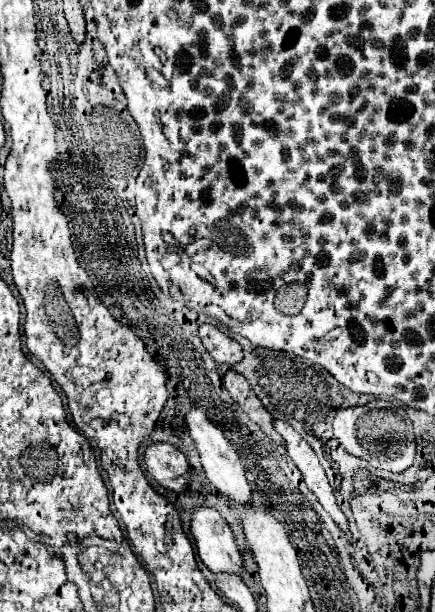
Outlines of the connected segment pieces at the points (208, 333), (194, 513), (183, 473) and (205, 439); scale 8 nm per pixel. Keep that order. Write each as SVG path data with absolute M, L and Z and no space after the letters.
M202 325L198 335L202 339L202 345L212 355L214 361L228 363L228 365L236 365L238 361L242 361L242 347L240 347L240 343L234 341L232 337L228 337L226 333L222 333L218 327Z
M198 505L190 509L190 533L196 541L200 561L214 573L228 571L240 575L242 559L234 535L218 509Z
M160 441L150 443L144 451L144 463L146 471L158 485L172 491L186 491L190 467L178 449L172 449L172 445L164 445Z
M192 407L186 415L184 415L184 423L190 431L190 437L200 453L200 459L202 459L202 467L206 471L206 477L208 481L222 493L230 495L234 501L238 503L248 503L250 501L250 485L246 481L246 473L244 473L244 465L242 461L238 459L238 455L234 453L234 449L230 447L230 443L226 441L226 437L222 435L222 431L218 427L214 427L208 417L198 411L196 407Z

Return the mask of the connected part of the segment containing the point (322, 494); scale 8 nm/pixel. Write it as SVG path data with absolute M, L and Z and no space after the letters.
M274 419L274 429L282 435L282 439L286 441L286 451L288 455L292 457L292 461L296 463L296 467L300 469L302 473L302 481L306 483L306 487L318 497L320 505L330 513L330 517L340 525L340 529L344 533L348 533L348 525L346 525L346 517L344 513L340 511L340 507L336 505L334 501L334 493L332 493L332 487L326 479L326 473L314 453L314 449L302 439L302 435L290 427L288 423L280 421L280 419Z

